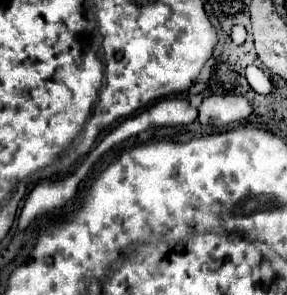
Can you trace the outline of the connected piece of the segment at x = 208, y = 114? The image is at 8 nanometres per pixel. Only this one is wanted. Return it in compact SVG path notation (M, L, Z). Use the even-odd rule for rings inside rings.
M215 94L201 102L199 106L199 122L201 124L213 124L213 126L225 126L231 122L237 122L253 112L251 102L245 96L239 94Z

